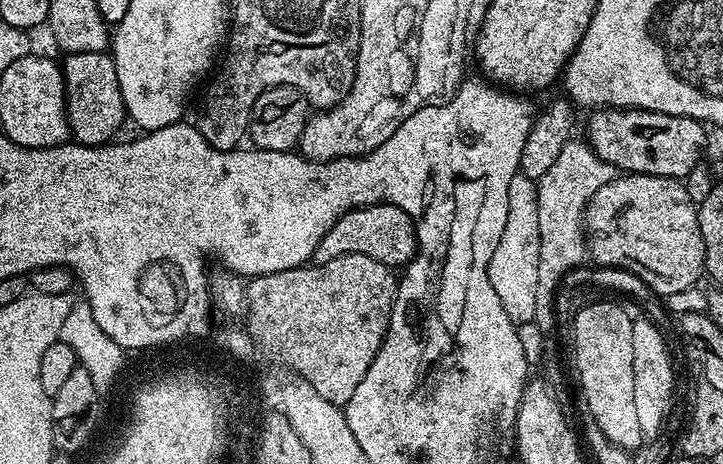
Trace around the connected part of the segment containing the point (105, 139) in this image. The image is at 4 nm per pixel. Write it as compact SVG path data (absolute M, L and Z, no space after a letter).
M70 52L63 57L65 60L62 60L62 71L64 74L64 94L66 97L66 124L67 127L72 127L72 132L74 135L75 143L78 144L90 144L93 146L99 146L102 144L109 143L113 139L112 136L120 128L120 123L125 123L126 113L124 110L124 99L120 93L120 87L118 86L118 70L114 66L111 55L108 52Z

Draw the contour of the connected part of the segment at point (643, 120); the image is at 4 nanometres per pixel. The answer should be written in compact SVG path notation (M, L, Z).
M606 108L591 113L588 120L588 137L586 143L593 148L613 169L624 174L650 174L651 176L675 176L683 178L694 170L694 166L701 163L703 152L706 152L706 128L701 121L689 116L675 116L651 112L641 108Z

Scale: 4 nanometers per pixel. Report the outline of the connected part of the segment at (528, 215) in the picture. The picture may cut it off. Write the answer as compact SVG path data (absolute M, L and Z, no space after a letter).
M516 175L510 178L510 194L506 198L506 226L502 229L502 238L490 250L488 273L490 286L502 302L502 310L511 318L513 324L533 323L536 319L538 302L538 194L537 181Z

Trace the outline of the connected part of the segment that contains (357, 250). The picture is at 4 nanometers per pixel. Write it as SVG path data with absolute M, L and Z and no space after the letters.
M381 202L366 208L354 208L337 218L334 226L326 230L322 242L318 242L311 263L325 264L346 254L366 254L366 258L374 258L374 262L382 262L393 270L400 270L415 261L417 247L416 227L412 225L412 219L398 206Z

